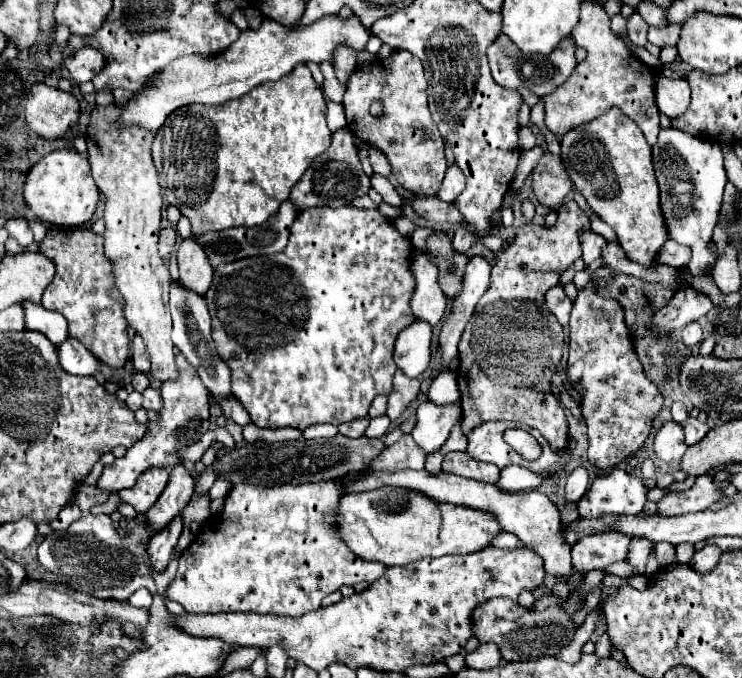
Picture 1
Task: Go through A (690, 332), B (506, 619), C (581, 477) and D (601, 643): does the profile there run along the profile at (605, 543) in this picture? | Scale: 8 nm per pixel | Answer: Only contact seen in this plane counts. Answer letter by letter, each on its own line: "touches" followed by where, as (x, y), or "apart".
A: apart
B: touches (593, 569)
C: apart
D: apart

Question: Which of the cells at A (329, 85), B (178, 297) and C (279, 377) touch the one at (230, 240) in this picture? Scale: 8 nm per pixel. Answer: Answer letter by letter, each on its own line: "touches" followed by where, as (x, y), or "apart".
A: apart
B: apart
C: touches (264, 254)

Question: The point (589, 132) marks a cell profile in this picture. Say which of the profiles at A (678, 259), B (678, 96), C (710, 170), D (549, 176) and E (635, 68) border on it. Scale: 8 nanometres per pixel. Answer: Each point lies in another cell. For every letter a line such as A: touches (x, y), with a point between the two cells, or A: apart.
A: touches (658, 250)
B: apart
C: touches (659, 193)
D: touches (566, 171)
E: touches (608, 110)

